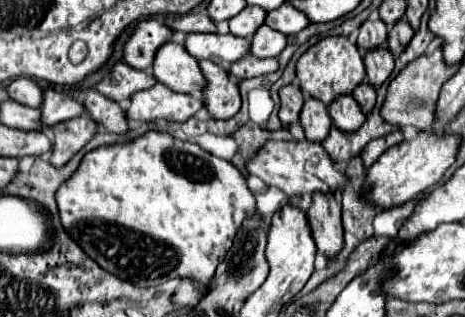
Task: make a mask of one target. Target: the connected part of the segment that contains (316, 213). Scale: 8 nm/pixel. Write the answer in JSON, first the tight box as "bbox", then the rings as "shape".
{"bbox":[307,194,343,256],"shape":[[[315,194],[313,204],[307,212],[313,240],[323,256],[333,256],[343,248],[343,228],[341,228],[341,204],[335,194]]]}

